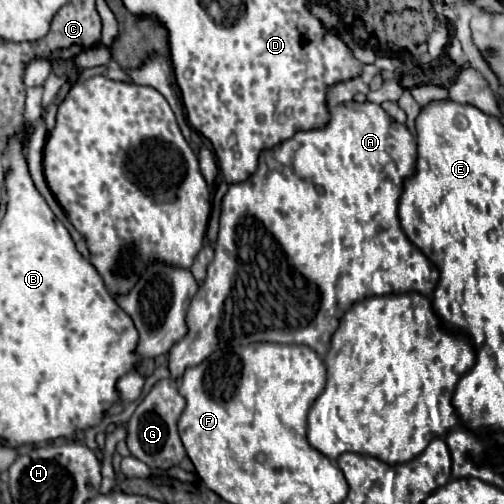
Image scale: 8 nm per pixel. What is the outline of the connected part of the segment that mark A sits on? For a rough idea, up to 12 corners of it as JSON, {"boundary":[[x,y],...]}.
{"boundary":[[379,104],[265,150],[223,198],[169,350],[321,358],[371,296],[431,296],[399,224],[417,142]]}

